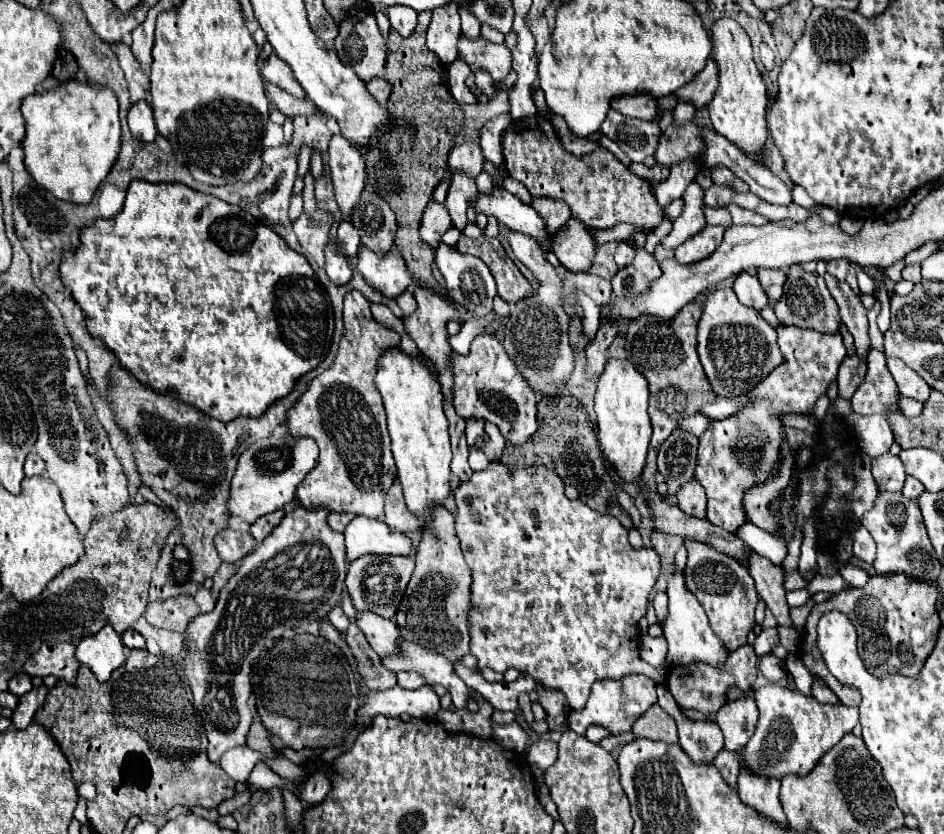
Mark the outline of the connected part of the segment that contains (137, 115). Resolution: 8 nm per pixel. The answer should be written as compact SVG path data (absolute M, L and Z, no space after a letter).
M145 100L131 106L131 110L127 114L127 122L129 122L129 130L131 130L135 140L155 142L159 132L157 132L157 126L155 126L153 110L149 108L149 104Z

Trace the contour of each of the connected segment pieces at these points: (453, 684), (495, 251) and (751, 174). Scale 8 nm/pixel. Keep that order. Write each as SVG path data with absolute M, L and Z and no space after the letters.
M403 642L403 646L405 646L405 654L401 654L401 658L385 658L383 660L385 668L393 672L401 672L401 670L419 672L427 680L427 684L445 686L451 692L452 703L457 708L467 706L467 702L473 698L471 688L455 674L453 664L445 656L413 642Z
M461 236L461 240L457 242L457 250L461 250L463 254L473 254L489 266L489 270L497 282L497 292L507 304L527 300L535 294L529 280L519 272L519 268L513 264L513 260L505 254L505 250L497 238L481 240L481 242L477 242L477 246L475 246L475 242L471 242L471 246L465 248L465 236Z
M701 128L703 132L703 140L707 144L701 160L703 160L703 166L707 168L715 168L715 166L725 166L729 168L737 178L741 178L745 184L749 184L751 192L755 196L759 196L761 200L769 202L769 204L779 204L779 206L789 206L793 204L793 198L791 198L791 192L785 188L785 184L763 164L759 162L753 162L749 156L745 156L741 150L737 150L737 146L733 146L727 138L721 138L721 134L713 132L713 130L707 130L707 128Z

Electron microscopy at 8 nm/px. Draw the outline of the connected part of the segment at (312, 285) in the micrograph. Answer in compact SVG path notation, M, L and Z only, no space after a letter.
M133 180L127 190L123 210L109 220L99 218L93 226L89 226L89 230L83 230L81 246L75 252L65 252L59 264L59 272L65 286L73 292L73 298L89 316L89 332L95 338L99 338L119 358L125 370L139 378L139 382L149 384L155 392L171 394L177 400L191 404L221 422L231 422L239 416L259 418L273 402L285 398L303 374L307 374L323 362L323 358L329 352L335 330L333 306L327 296L327 290L323 288L323 284L319 282L303 254L291 250L279 234L275 234L269 226L261 224L239 206L227 204L209 194L201 194L177 182L151 184L145 180Z

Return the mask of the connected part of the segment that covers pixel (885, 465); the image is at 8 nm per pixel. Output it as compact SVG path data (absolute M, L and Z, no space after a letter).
M883 454L873 460L873 478L879 486L879 490L889 492L901 492L901 486L905 482L905 468L899 456Z

